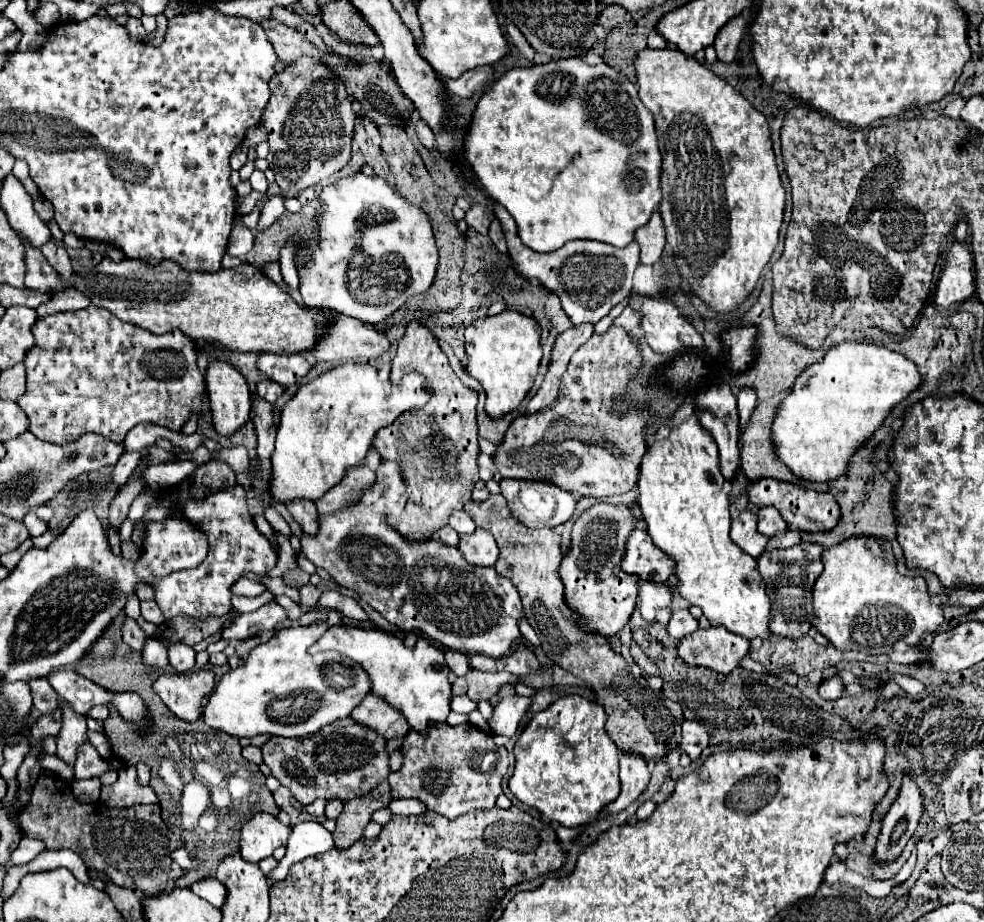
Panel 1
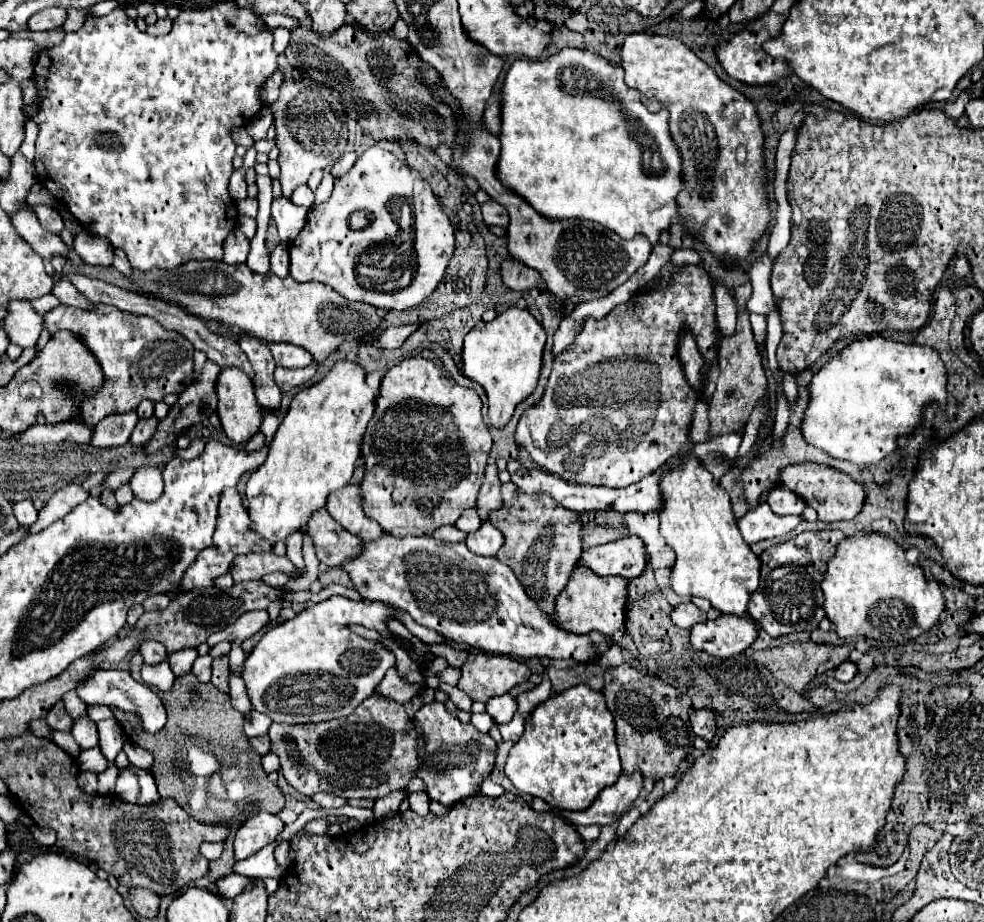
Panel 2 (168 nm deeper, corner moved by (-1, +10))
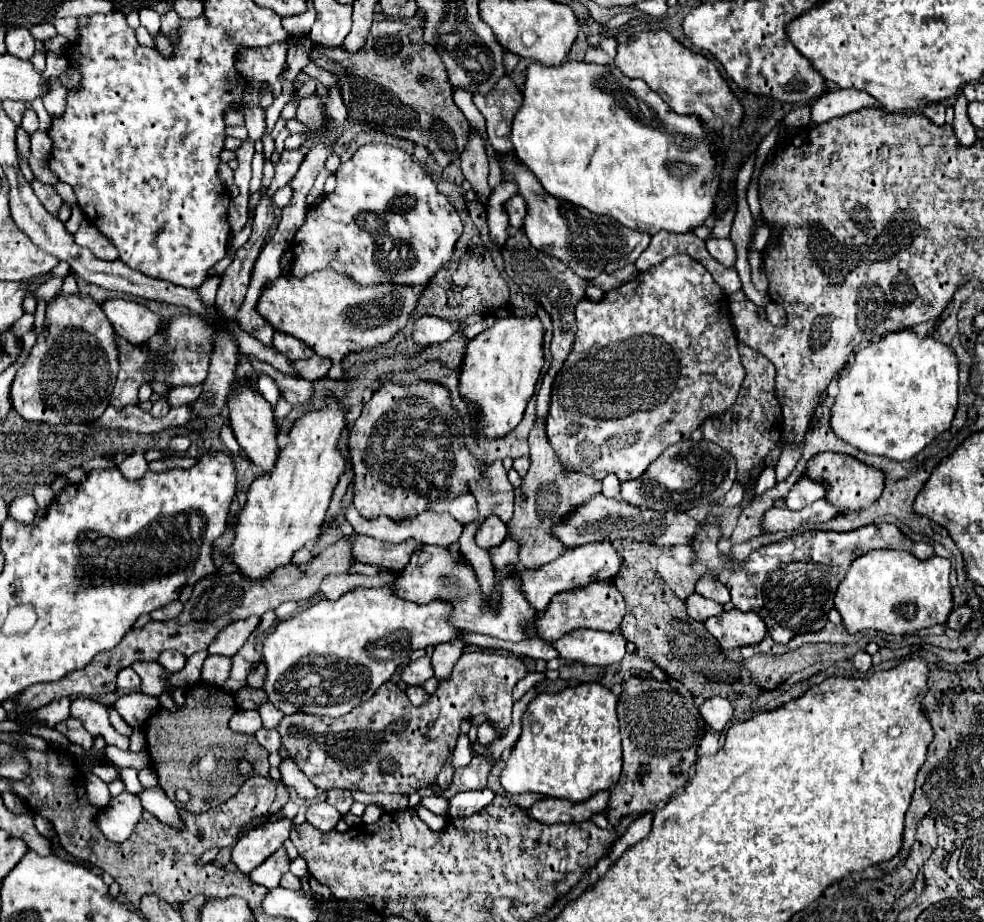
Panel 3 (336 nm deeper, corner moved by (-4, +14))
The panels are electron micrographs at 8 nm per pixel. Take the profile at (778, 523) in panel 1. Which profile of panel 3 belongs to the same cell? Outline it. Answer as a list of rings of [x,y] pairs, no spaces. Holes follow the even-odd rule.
[[[803,476],[803,478],[791,488],[791,492],[787,494],[785,504],[787,504],[787,508],[791,508],[791,510],[801,510],[801,508],[805,508],[807,504],[813,504],[813,502],[819,500],[819,498],[825,498],[825,488],[823,488],[823,484],[811,480],[811,478],[807,478],[807,476]]]

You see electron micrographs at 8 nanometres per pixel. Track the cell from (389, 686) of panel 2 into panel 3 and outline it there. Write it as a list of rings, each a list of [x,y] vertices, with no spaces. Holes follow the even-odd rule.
[[[423,656],[415,662],[411,662],[403,674],[401,674],[403,682],[405,684],[411,684],[411,686],[421,686],[425,680],[433,678],[433,666],[431,666],[431,658],[429,656]]]

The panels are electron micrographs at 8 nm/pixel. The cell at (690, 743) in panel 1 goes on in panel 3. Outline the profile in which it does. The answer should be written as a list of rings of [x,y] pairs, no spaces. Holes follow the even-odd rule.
[[[709,698],[699,710],[703,720],[717,732],[721,732],[733,720],[733,706],[725,698]]]

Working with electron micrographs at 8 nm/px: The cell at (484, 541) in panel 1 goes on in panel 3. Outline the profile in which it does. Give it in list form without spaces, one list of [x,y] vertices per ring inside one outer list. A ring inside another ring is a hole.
[[[487,516],[483,520],[483,524],[479,526],[477,534],[475,534],[475,542],[481,546],[481,548],[491,548],[491,546],[497,546],[505,540],[507,536],[507,526],[505,522],[499,520],[499,516]]]

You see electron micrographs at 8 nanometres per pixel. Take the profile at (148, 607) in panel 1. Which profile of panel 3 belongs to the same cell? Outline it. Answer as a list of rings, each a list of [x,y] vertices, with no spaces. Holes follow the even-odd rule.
[[[177,600],[177,602],[171,602],[171,604],[167,604],[167,606],[163,606],[163,608],[155,610],[155,612],[151,612],[151,618],[153,618],[153,620],[159,620],[159,622],[171,620],[171,618],[179,616],[181,610],[183,610],[183,604]]]

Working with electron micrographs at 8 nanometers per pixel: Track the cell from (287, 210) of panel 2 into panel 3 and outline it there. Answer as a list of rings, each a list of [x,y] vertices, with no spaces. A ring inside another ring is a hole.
[[[289,184],[283,186],[283,188],[279,188],[279,190],[273,194],[273,202],[275,202],[279,208],[287,206],[287,204],[291,202],[291,198],[293,198],[293,188],[291,188]]]

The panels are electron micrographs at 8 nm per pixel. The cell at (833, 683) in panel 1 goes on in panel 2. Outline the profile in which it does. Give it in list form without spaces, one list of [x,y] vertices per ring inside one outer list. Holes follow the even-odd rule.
[[[848,660],[844,664],[840,664],[840,668],[834,670],[834,678],[838,682],[850,682],[854,676],[856,676],[856,664],[848,662]]]

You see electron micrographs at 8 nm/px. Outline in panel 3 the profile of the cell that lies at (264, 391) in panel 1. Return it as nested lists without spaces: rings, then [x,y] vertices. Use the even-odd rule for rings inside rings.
[[[315,354],[315,356],[307,358],[307,360],[295,360],[293,366],[299,370],[299,374],[305,380],[319,380],[319,378],[327,376],[327,372],[331,368],[331,360]]]

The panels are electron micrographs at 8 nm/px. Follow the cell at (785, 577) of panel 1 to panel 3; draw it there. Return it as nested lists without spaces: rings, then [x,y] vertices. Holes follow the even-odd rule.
[[[871,524],[843,534],[809,530],[751,552],[743,564],[729,574],[727,588],[731,592],[731,602],[743,612],[759,614],[771,638],[777,644],[787,644],[799,634],[817,632],[825,626],[837,586],[847,574],[847,568],[855,558],[877,548],[905,550],[919,560],[933,556],[931,544],[909,540],[895,524]]]

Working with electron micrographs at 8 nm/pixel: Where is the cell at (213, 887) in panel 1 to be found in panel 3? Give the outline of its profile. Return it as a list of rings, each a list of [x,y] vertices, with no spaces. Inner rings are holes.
[[[279,848],[275,854],[271,854],[259,868],[255,868],[251,872],[251,880],[255,884],[261,884],[265,888],[277,888],[279,886],[279,878],[289,872],[289,864],[291,860],[287,858],[285,848]]]

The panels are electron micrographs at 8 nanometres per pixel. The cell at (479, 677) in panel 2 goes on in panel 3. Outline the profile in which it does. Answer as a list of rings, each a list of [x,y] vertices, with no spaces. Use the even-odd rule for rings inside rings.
[[[467,652],[459,658],[449,678],[439,680],[439,688],[429,696],[427,704],[413,706],[403,690],[397,684],[387,682],[367,704],[359,704],[347,716],[327,718],[327,716],[307,716],[303,712],[285,716],[277,730],[281,734],[281,742],[287,754],[295,760],[295,764],[307,774],[307,778],[321,790],[345,788],[345,790],[361,790],[361,792],[399,792],[413,794],[421,788],[427,788],[439,776],[443,764],[449,760],[451,752],[457,744],[459,726],[463,720],[485,714],[487,722],[495,726],[495,730],[503,736],[511,726],[511,708],[513,708],[513,686],[517,680],[527,676],[527,668],[521,660],[505,658],[497,654],[485,652]]]

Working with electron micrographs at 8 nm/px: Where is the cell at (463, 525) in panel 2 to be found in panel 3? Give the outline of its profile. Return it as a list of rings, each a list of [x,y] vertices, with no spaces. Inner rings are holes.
[[[465,492],[463,496],[455,498],[449,504],[449,514],[459,520],[461,524],[469,524],[473,520],[477,520],[477,504],[475,504],[475,496],[471,492]]]

